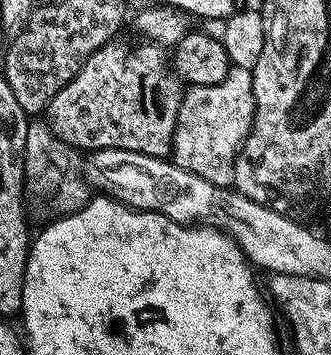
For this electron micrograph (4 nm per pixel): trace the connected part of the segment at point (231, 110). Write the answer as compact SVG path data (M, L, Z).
M232 65L226 78L211 86L190 85L178 107L172 140L172 163L213 182L230 187L235 179L235 159L252 126L255 113L251 69Z

